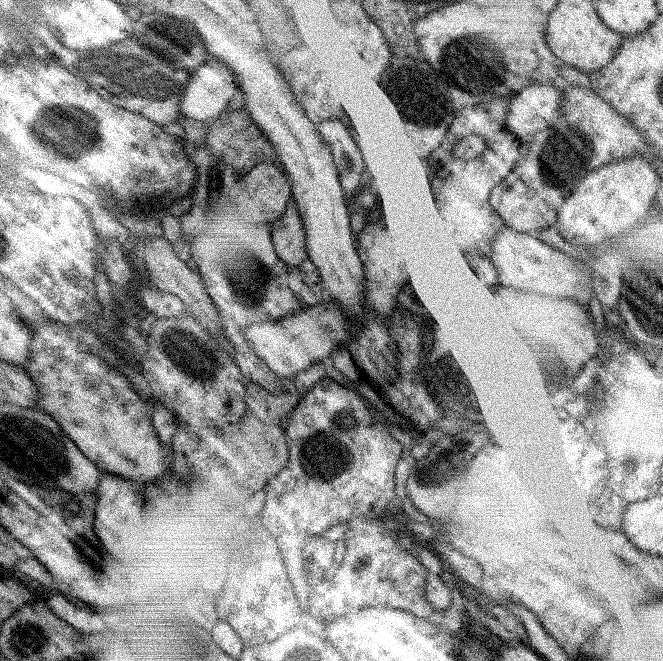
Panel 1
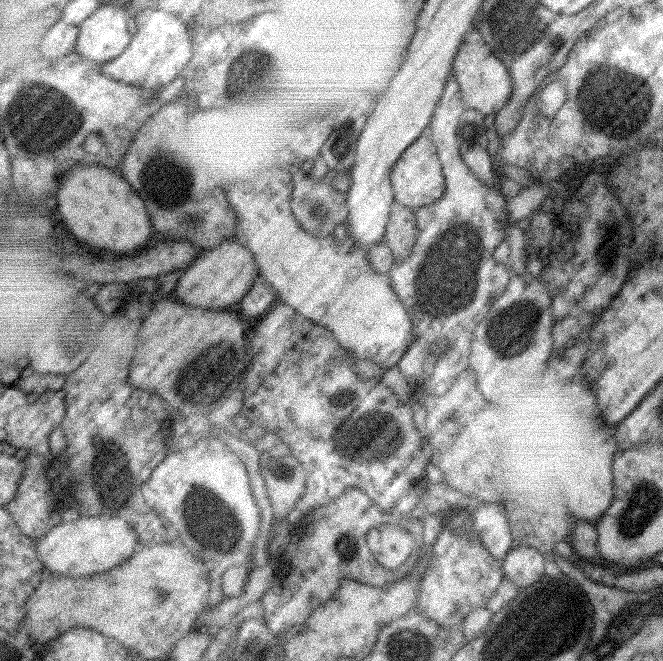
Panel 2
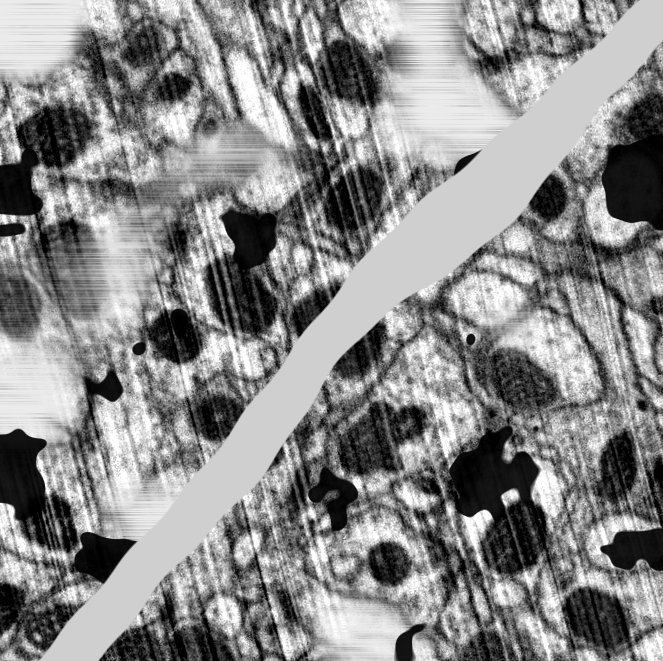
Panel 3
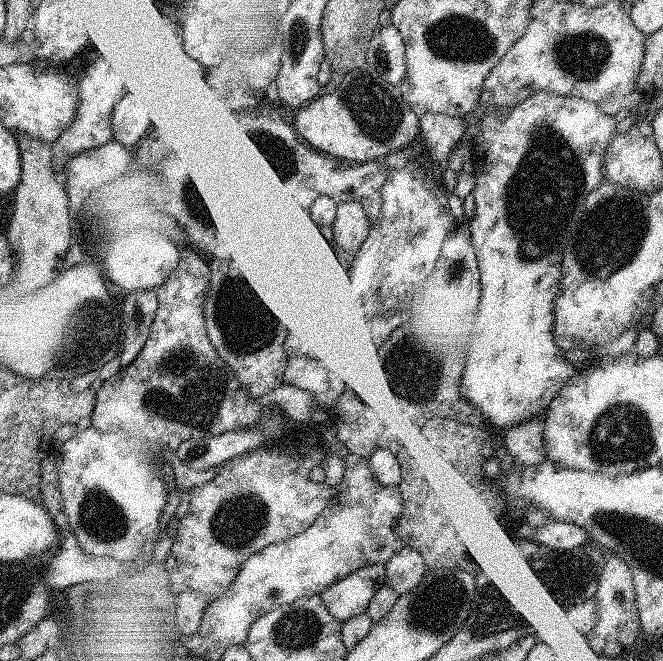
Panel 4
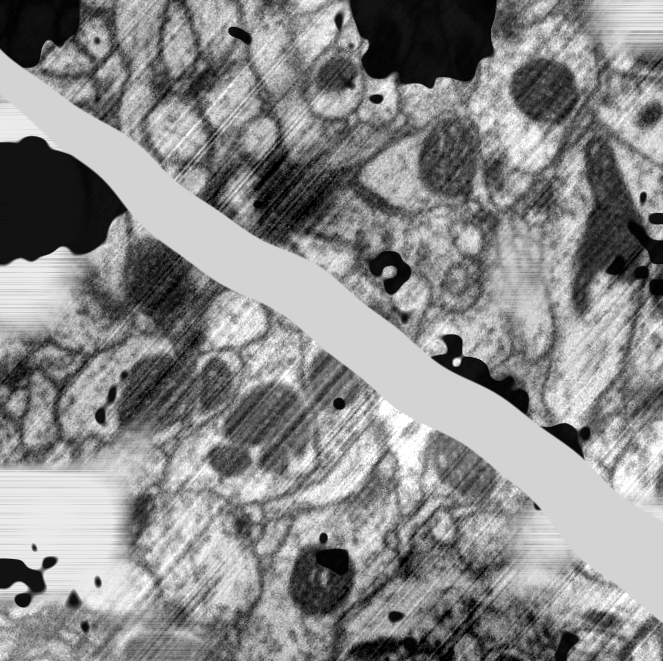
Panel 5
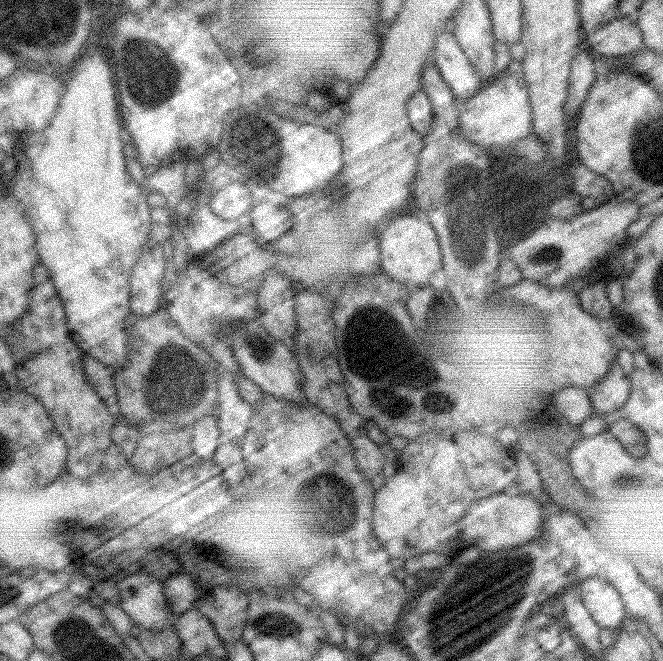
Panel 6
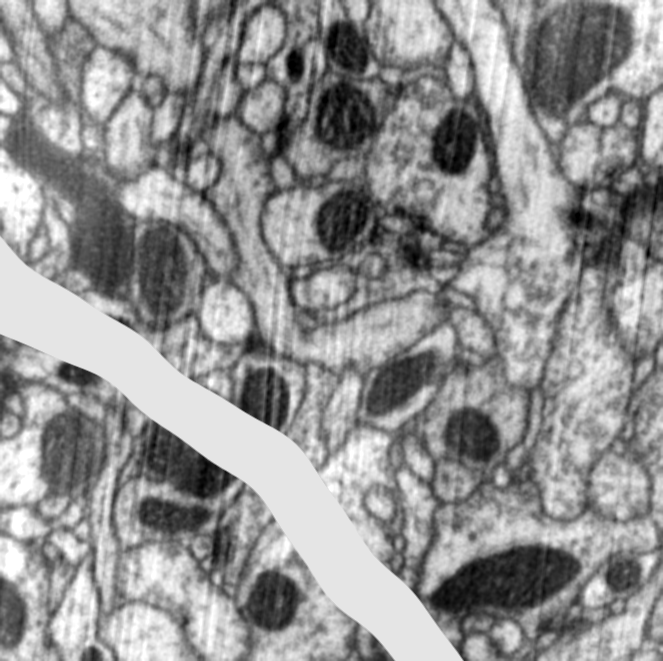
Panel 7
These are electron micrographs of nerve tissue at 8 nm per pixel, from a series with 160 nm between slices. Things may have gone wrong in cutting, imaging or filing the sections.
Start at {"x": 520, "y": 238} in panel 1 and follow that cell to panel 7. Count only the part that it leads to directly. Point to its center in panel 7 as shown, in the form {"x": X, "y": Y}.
{"x": 227, "y": 317}

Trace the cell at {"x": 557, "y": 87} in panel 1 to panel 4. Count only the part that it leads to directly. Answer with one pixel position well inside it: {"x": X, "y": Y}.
{"x": 133, "y": 117}

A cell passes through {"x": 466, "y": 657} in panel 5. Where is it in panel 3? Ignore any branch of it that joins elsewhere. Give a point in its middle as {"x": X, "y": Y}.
{"x": 224, "y": 613}

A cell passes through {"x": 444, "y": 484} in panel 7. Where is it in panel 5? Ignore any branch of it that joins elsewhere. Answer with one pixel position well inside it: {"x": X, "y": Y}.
{"x": 485, "y": 540}

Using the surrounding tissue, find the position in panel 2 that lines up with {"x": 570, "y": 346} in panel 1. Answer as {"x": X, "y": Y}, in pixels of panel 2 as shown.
{"x": 167, "y": 368}

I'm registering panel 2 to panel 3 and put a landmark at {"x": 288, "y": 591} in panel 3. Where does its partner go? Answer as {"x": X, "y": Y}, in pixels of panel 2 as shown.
{"x": 453, "y": 560}

